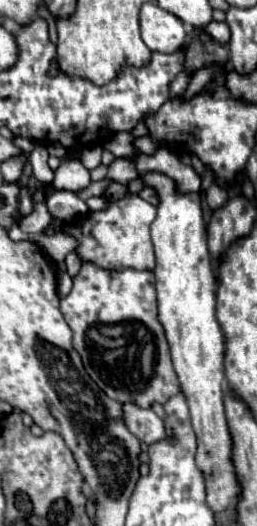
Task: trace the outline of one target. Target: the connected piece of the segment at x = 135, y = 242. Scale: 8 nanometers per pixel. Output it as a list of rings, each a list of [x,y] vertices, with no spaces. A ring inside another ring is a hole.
[[[129,193],[127,197],[109,203],[109,207],[103,211],[89,211],[83,219],[75,223],[65,223],[63,233],[79,241],[75,251],[83,263],[95,263],[97,267],[103,267],[109,271],[121,271],[121,269],[145,271],[155,267],[153,243],[149,235],[149,227],[155,215],[157,215],[157,209],[151,203]]]

